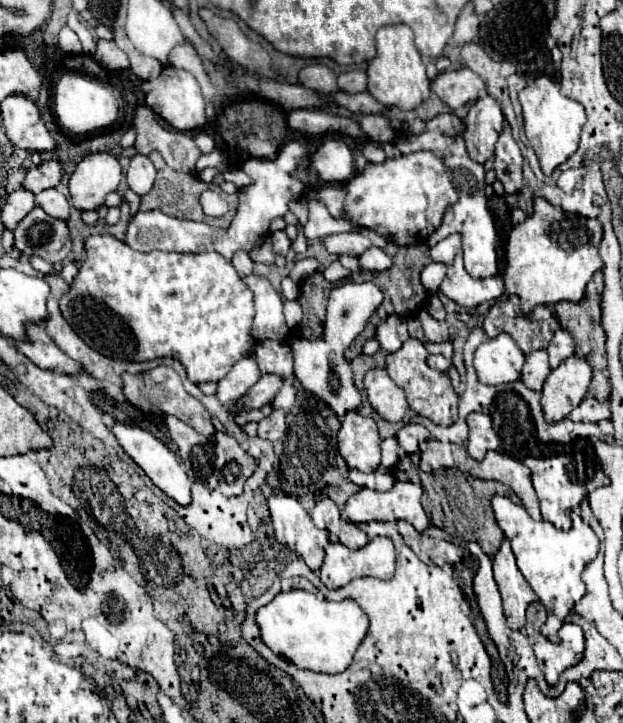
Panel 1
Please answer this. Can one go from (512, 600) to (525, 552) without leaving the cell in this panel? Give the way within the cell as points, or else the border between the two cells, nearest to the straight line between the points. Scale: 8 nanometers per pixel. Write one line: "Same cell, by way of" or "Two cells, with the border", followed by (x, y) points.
Two cells, with the border (506, 538), (510, 541), (519, 571), (523, 573), (527, 583), (531, 585), (531, 589), (537, 594), (538, 600)

